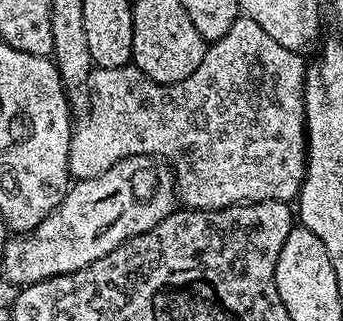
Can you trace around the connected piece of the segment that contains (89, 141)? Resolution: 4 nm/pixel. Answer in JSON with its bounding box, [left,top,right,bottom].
[68,17,306,211]

